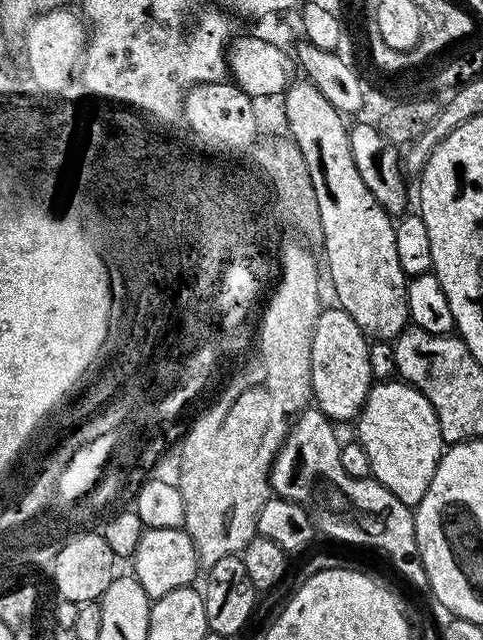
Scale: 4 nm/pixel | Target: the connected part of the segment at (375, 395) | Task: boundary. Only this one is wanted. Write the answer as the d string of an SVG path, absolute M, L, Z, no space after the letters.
M397 378L378 381L371 386L356 426L356 439L368 453L371 476L404 505L417 508L444 454L440 421L432 403L410 383Z

